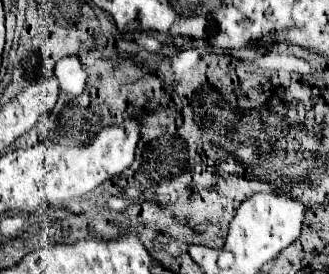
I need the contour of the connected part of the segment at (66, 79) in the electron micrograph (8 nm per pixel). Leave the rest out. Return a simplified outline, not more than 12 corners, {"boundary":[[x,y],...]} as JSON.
{"boundary":[[79,55],[55,63],[55,75],[63,91],[81,95],[87,73]]}

